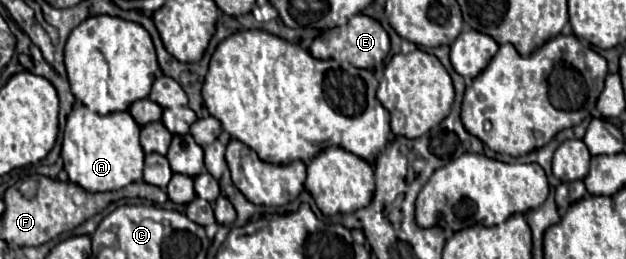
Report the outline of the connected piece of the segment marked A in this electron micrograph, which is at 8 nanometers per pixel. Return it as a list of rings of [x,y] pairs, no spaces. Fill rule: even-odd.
[[[76,106],[68,114],[64,138],[62,138],[62,160],[64,170],[68,172],[68,178],[82,186],[88,192],[110,192],[120,190],[132,182],[142,180],[142,166],[144,166],[144,150],[140,146],[140,126],[128,112],[112,112],[112,114],[96,114],[90,112],[86,106]]]

